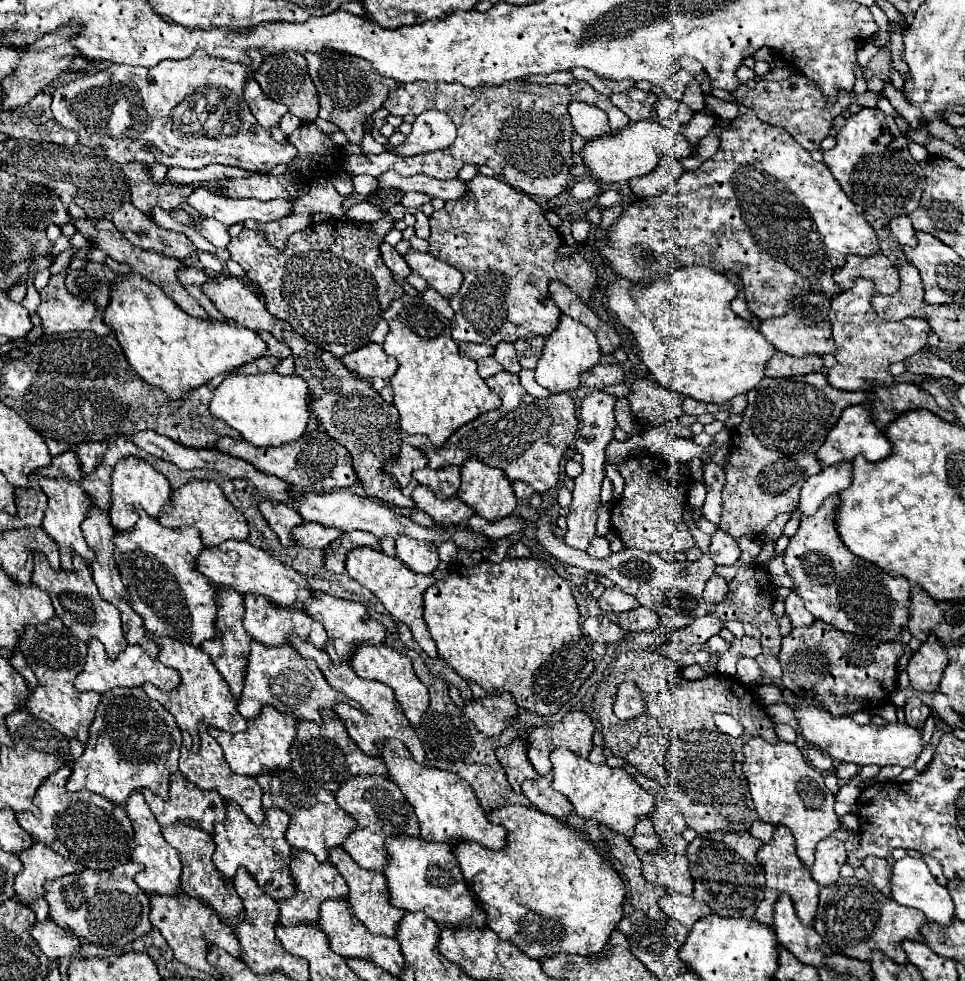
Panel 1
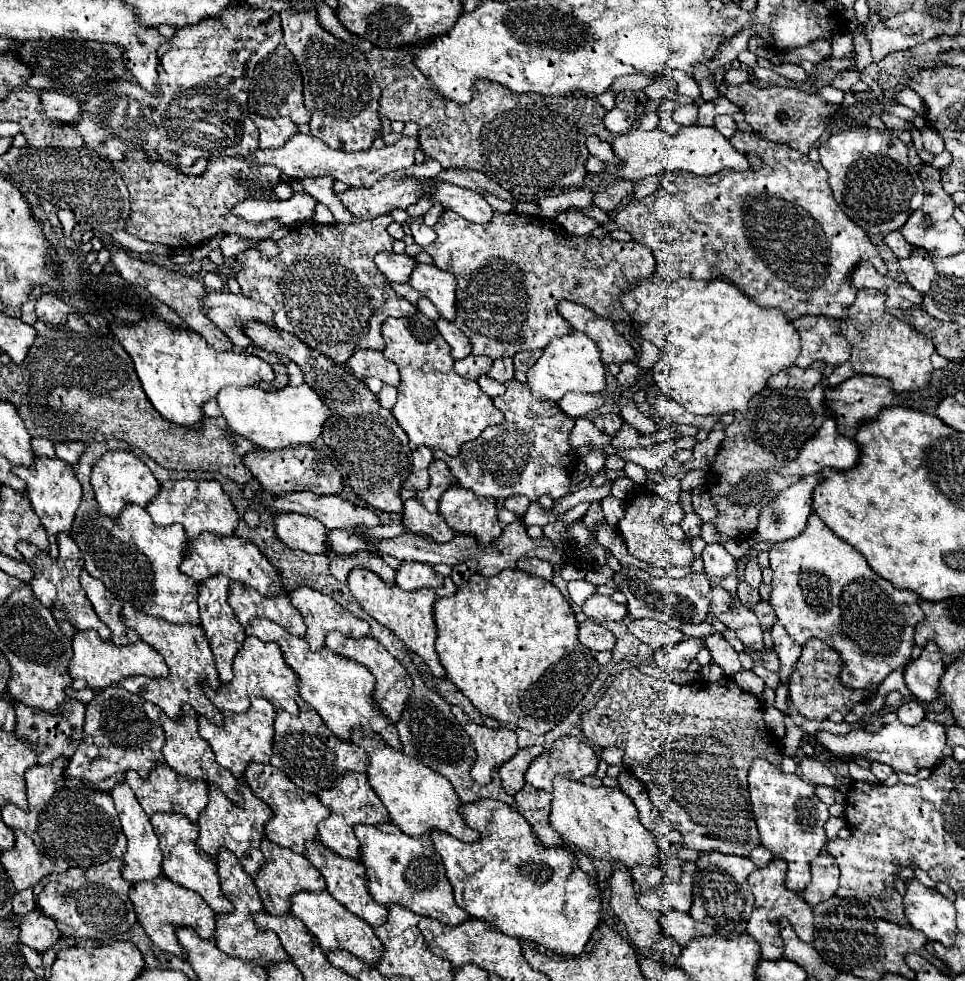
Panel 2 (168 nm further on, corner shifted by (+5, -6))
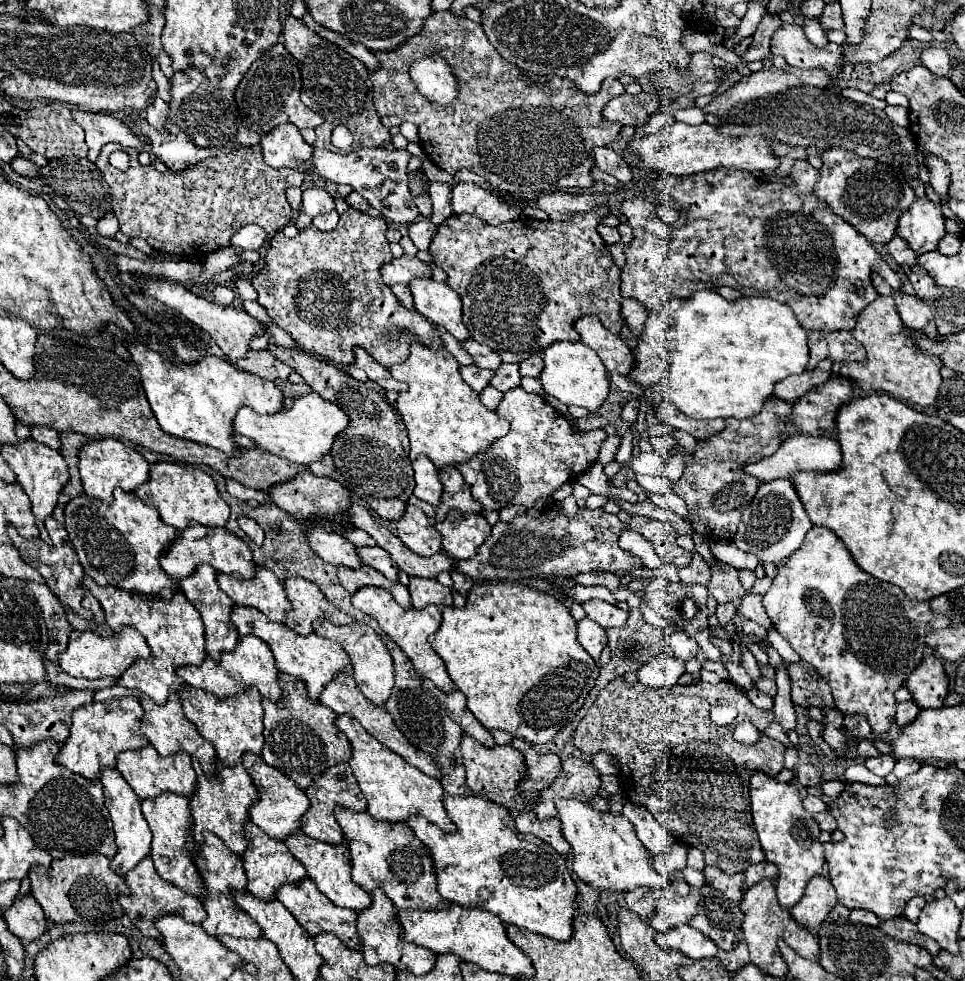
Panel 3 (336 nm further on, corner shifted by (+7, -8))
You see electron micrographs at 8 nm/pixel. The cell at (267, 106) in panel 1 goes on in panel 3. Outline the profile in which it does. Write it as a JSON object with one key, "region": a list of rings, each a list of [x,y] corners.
{"region":[[[279,124],[273,132],[265,134],[261,138],[261,148],[263,148],[263,158],[269,166],[273,168],[293,168],[301,172],[305,166],[301,162],[311,158],[313,148],[303,140],[299,134],[297,126],[293,124]]]}

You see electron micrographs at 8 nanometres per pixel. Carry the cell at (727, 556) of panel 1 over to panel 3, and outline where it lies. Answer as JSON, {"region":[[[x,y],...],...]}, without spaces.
{"region":[[[713,560],[709,568],[711,568],[711,580],[707,588],[717,602],[731,602],[735,596],[743,596],[743,586],[739,582],[737,568],[719,560]]]}

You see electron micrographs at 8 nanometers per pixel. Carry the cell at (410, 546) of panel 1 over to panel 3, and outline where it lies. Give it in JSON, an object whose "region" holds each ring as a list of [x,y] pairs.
{"region":[[[411,576],[409,578],[409,594],[411,594],[413,608],[425,608],[427,604],[437,604],[437,606],[453,604],[451,588],[439,584],[435,578]]]}

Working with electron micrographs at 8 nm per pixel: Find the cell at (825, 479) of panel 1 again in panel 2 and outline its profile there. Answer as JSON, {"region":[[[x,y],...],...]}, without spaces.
{"region":[[[819,474],[803,476],[799,482],[779,492],[777,498],[761,510],[753,538],[757,542],[779,544],[799,536],[811,516],[811,494],[819,482]]]}

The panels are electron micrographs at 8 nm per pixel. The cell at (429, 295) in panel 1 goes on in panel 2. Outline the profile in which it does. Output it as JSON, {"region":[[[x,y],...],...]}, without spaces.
{"region":[[[439,318],[439,320],[437,320],[437,328],[439,328],[439,332],[443,334],[443,338],[449,342],[451,354],[453,354],[455,360],[457,360],[457,358],[465,358],[465,356],[471,354],[471,344],[469,344],[471,340],[467,340],[465,334],[463,334],[455,324],[447,322],[445,318]]]}

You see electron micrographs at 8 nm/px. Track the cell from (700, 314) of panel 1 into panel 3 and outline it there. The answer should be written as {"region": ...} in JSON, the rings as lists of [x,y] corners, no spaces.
{"region":[[[699,290],[691,298],[673,298],[670,303],[673,309],[668,312],[668,318],[662,318],[658,313],[648,316],[641,341],[649,344],[649,348],[653,350],[653,354],[668,355],[669,374],[663,380],[665,386],[661,386],[661,392],[663,392],[663,398],[671,400],[677,406],[677,410],[683,412],[689,418],[695,418],[695,420],[703,420],[703,418],[739,418],[739,420],[741,418],[749,418],[749,416],[757,414],[761,410],[763,402],[773,394],[775,382],[779,382],[779,380],[783,380],[783,378],[787,378],[791,374],[801,374],[805,370],[805,366],[807,366],[807,360],[809,360],[807,332],[799,326],[799,322],[795,318],[795,314],[791,312],[791,308],[785,306],[785,304],[781,304],[781,302],[777,302],[777,300],[753,296],[753,298],[739,298],[735,302],[729,302],[723,296],[719,296],[715,290]]]}

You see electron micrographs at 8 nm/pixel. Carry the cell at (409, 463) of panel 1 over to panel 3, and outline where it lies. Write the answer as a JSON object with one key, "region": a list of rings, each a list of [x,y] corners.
{"region":[[[417,456],[417,460],[413,462],[413,470],[415,470],[415,496],[419,500],[429,502],[431,506],[437,506],[441,500],[441,492],[443,486],[437,478],[435,466],[427,456]]]}

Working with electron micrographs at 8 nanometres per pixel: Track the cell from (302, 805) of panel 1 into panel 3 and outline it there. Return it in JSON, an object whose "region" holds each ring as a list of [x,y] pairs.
{"region":[[[245,754],[243,768],[249,772],[259,792],[259,802],[249,810],[251,822],[259,826],[263,832],[267,832],[271,838],[287,840],[287,836],[295,834],[301,828],[301,818],[305,816],[305,812],[309,812],[309,798],[305,796],[301,788],[297,788],[297,784],[293,784],[293,780],[289,780],[285,774],[281,774],[273,766],[265,764],[261,756]]]}

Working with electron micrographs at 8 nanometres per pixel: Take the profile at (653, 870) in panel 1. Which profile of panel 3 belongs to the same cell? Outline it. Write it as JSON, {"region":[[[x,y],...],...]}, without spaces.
{"region":[[[691,888],[687,896],[671,892],[661,898],[655,914],[649,918],[649,924],[657,932],[665,932],[679,924],[687,924],[695,916],[697,902],[699,902],[699,888]]]}

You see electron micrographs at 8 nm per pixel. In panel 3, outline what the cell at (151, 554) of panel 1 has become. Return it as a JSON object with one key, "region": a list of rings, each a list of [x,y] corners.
{"region":[[[115,488],[113,504],[89,496],[73,498],[65,506],[65,528],[89,578],[99,586],[115,586],[145,598],[173,598],[179,592],[177,582],[161,570],[159,558],[179,536],[177,530],[163,524],[153,506],[143,504],[133,492]]]}

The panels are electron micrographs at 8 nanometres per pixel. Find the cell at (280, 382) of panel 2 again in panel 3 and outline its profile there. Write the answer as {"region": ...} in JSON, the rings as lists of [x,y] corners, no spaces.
{"region":[[[285,380],[285,382],[281,384],[281,390],[283,390],[283,394],[285,394],[285,406],[289,408],[295,398],[299,398],[303,392],[307,392],[307,386],[305,386],[305,384],[295,386],[295,384],[291,384],[289,380]]]}

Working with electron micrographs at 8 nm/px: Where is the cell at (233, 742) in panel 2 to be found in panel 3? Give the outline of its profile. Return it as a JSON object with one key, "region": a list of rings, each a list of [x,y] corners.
{"region":[[[187,688],[185,692],[181,692],[181,704],[185,716],[197,726],[199,734],[205,740],[211,740],[221,764],[225,766],[241,764],[245,752],[261,756],[265,740],[263,740],[263,706],[257,688],[249,688],[243,696],[237,694],[235,698],[225,698],[225,700],[203,690]]]}

